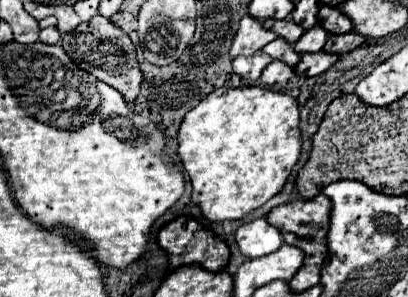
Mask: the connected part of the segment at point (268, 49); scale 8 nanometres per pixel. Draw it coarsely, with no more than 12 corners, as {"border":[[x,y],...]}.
{"border":[[275,38],[263,48],[271,58],[297,66],[301,56],[285,38]]}

